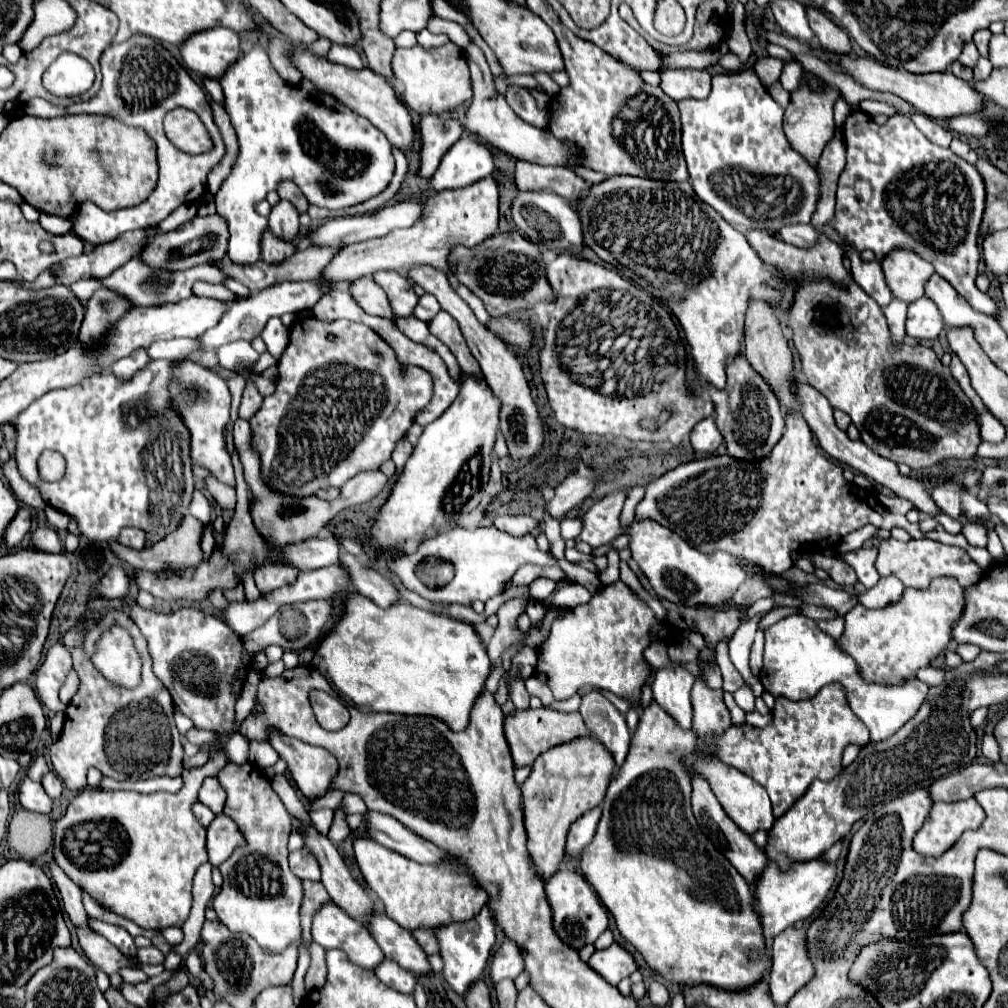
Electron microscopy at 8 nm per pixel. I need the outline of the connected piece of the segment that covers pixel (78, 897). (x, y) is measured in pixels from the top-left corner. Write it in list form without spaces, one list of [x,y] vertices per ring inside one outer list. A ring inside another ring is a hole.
[[[51,862],[51,876],[53,876],[55,884],[57,884],[57,890],[59,890],[61,898],[63,898],[63,906],[65,906],[71,922],[81,930],[93,930],[91,924],[89,924],[89,916],[87,916],[87,912],[83,908],[81,888],[77,884],[73,884],[67,878],[67,874],[55,862]]]

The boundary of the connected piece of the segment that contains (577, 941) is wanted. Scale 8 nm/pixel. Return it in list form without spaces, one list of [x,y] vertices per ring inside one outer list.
[[[571,870],[557,872],[557,876],[547,880],[545,894],[553,912],[553,930],[573,950],[581,950],[585,944],[593,944],[607,930],[607,912],[581,874]]]

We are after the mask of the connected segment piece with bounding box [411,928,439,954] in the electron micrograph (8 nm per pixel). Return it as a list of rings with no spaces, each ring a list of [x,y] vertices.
[[[417,928],[417,930],[413,930],[411,934],[413,934],[413,938],[417,940],[417,944],[419,944],[427,954],[437,954],[439,946],[435,944],[435,936],[433,936],[427,928]]]

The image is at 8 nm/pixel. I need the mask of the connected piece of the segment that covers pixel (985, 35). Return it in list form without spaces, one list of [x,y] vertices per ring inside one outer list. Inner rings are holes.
[[[987,29],[979,30],[977,34],[975,34],[975,38],[973,38],[973,42],[975,42],[975,46],[977,46],[977,50],[979,50],[979,54],[981,56],[987,56],[987,44],[991,39],[991,31]]]

